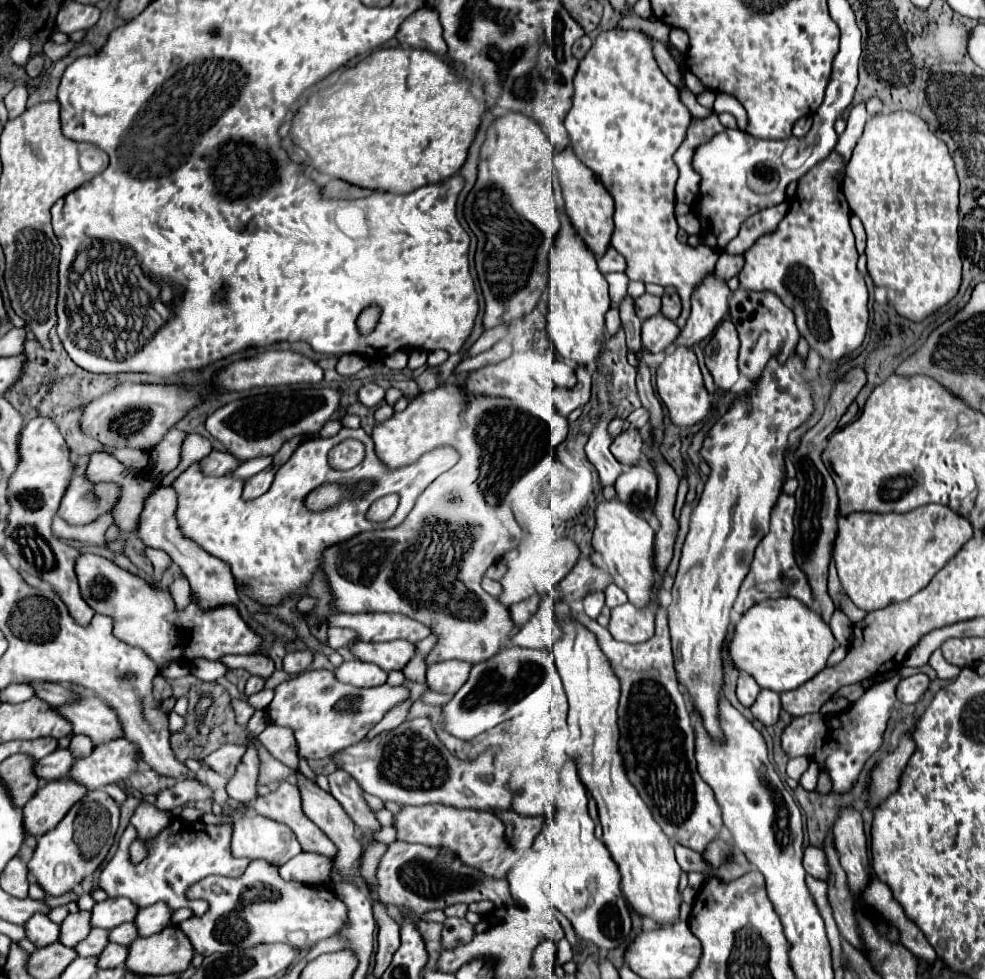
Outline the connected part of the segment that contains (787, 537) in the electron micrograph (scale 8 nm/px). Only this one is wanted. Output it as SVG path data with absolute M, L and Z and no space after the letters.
M781 493L775 507L773 507L773 511L771 511L771 531L759 541L759 545L755 549L755 559L751 563L751 569L749 569L747 577L743 579L743 585L739 589L739 597L733 605L735 613L745 615L759 601L779 599L779 597L787 597L787 595L801 599L805 605L813 603L813 593L811 593L807 575L799 569L799 565L795 561L793 515L795 515L795 497Z

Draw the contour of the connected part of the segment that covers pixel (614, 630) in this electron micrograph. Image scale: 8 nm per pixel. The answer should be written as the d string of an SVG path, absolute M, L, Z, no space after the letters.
M631 603L611 609L611 623L609 633L617 641L625 643L643 643L651 639L655 631L655 613L653 607L637 609Z

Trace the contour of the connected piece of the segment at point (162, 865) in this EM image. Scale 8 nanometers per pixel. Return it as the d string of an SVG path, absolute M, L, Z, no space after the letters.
M173 817L157 837L145 841L147 857L141 863L131 863L129 847L133 841L137 841L137 831L129 825L121 835L115 857L101 871L99 887L103 887L109 897L127 897L139 907L149 907L157 901L165 901L171 909L189 907L195 911L195 915L203 915L207 911L207 903L203 899L189 899L187 889L209 875L239 877L249 865L249 859L237 859L231 855L231 825L227 823L207 825L203 821L189 823L181 817Z

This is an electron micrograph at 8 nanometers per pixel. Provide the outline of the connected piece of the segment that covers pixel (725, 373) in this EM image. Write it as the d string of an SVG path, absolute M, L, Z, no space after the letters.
M725 319L713 333L709 345L705 347L705 365L709 367L715 383L725 391L729 391L739 379L737 355L739 335L735 325L729 319Z

